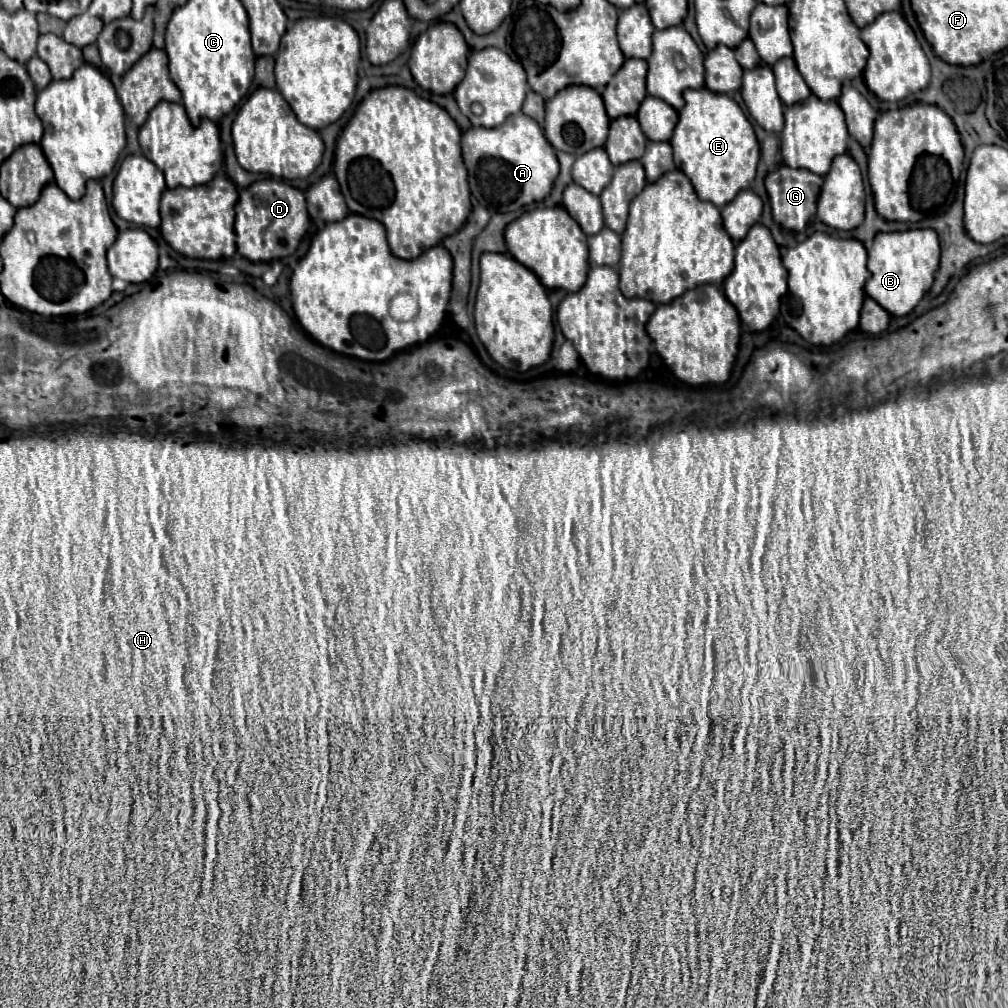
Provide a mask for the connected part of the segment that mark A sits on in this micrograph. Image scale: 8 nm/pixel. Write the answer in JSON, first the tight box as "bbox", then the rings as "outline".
{"bbox":[462,113,558,213],"outline":[[[516,113],[504,121],[504,125],[486,129],[470,127],[462,133],[462,159],[468,169],[468,183],[478,203],[496,213],[510,213],[542,201],[550,195],[554,179],[558,177],[558,159],[548,145],[540,125],[524,115]]]}

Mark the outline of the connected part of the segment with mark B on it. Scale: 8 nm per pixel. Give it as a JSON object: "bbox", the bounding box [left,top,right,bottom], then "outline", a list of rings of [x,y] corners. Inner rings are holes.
{"bbox":[864,229,940,317],"outline":[[[912,229],[912,231],[902,231],[902,233],[878,233],[874,237],[872,249],[868,251],[870,277],[866,279],[864,291],[870,299],[874,299],[890,315],[898,315],[898,317],[908,315],[920,303],[920,299],[930,291],[934,273],[938,269],[938,261],[940,261],[940,245],[938,245],[938,237],[932,229]]]}

